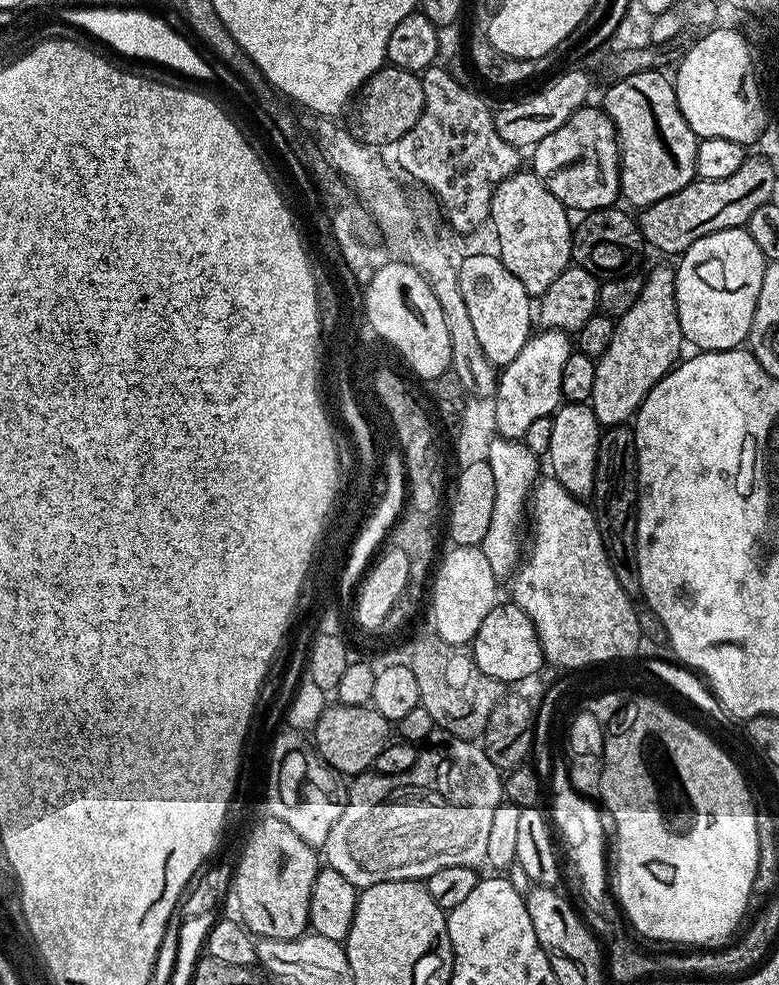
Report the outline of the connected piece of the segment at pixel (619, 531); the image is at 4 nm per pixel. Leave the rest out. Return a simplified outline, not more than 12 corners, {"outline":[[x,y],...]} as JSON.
{"outline":[[604,428],[590,504],[614,578],[644,595],[635,431]]}

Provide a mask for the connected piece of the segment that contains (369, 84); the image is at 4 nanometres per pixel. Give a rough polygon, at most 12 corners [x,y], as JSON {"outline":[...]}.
{"outline":[[385,66],[360,88],[346,127],[392,146],[423,105],[420,76]]}

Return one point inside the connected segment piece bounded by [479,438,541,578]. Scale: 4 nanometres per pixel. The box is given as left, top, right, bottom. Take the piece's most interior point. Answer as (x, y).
(516, 469)

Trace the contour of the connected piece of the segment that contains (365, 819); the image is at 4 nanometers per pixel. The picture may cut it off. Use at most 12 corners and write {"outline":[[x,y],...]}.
{"outline":[[472,740],[348,784],[322,849],[357,890],[479,869],[501,769]]}

